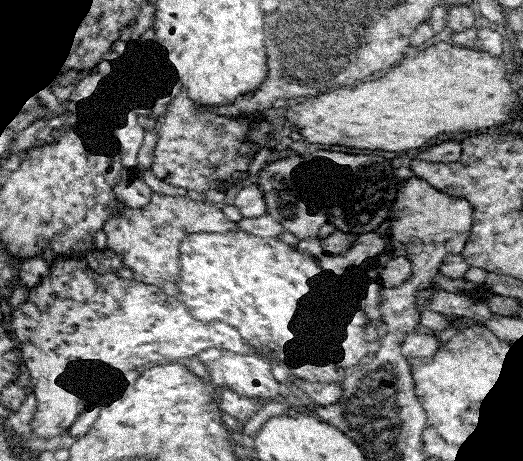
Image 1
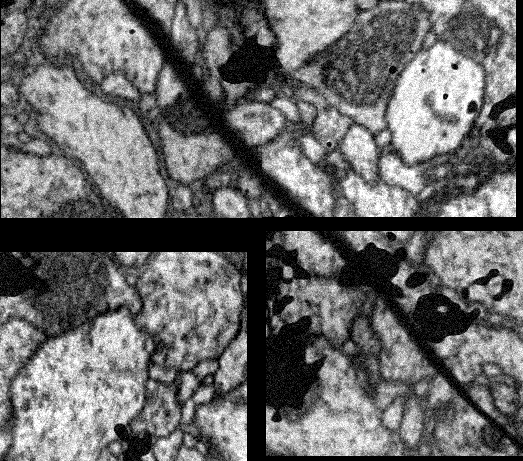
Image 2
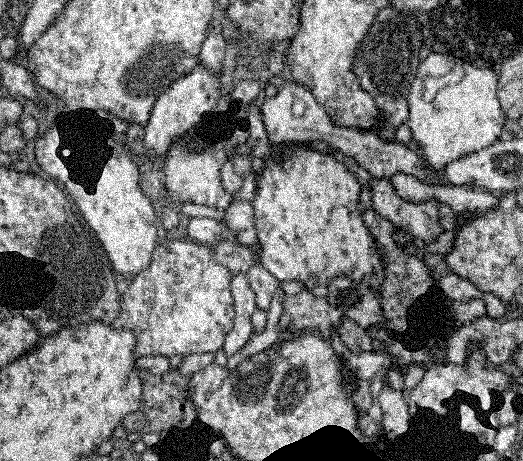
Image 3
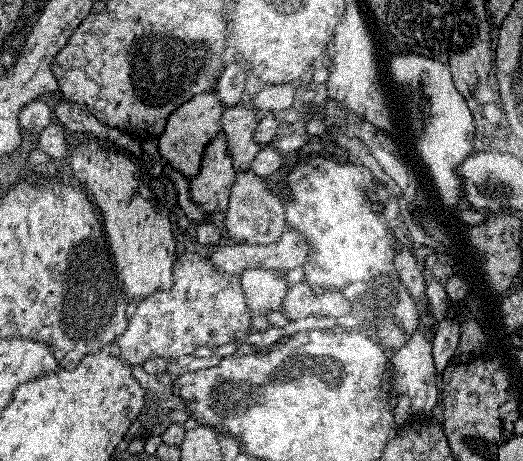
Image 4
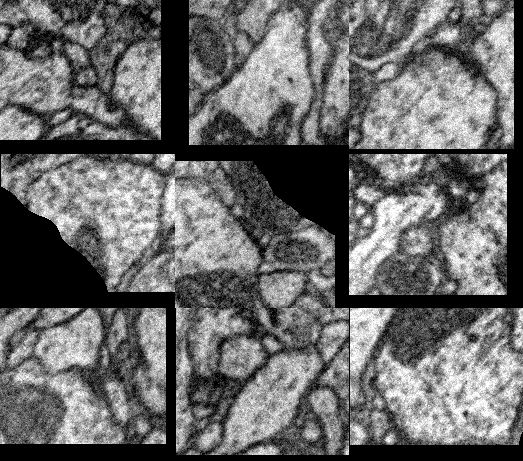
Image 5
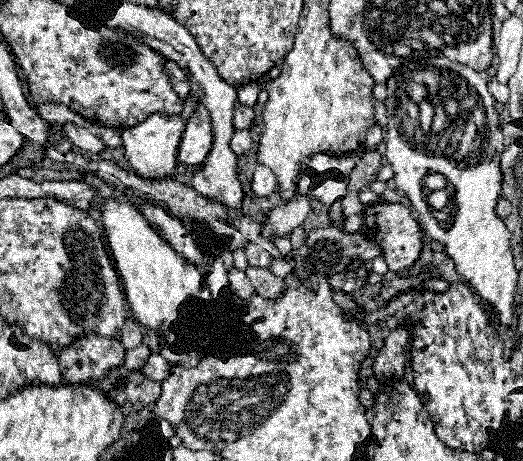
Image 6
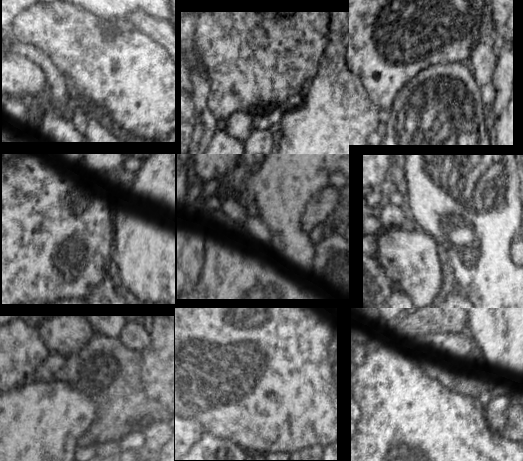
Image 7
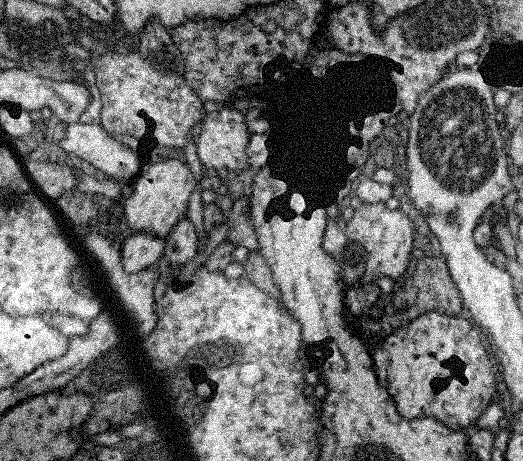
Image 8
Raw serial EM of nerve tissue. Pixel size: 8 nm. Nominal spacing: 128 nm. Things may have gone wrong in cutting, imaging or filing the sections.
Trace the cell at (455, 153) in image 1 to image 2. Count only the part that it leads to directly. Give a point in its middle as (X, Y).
(117, 84)

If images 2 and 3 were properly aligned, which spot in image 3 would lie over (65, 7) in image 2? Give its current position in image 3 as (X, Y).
(59, 26)

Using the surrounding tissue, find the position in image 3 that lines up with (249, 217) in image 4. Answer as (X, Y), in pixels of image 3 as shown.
(233, 211)

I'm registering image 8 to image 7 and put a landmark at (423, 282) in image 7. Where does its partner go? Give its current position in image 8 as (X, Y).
(403, 263)

